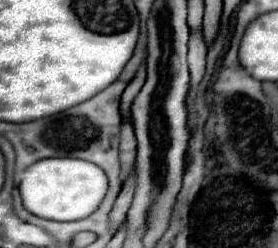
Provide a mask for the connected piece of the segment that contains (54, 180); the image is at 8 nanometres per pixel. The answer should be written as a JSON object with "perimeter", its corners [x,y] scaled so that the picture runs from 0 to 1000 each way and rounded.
{"perimeter":[[[158,641],[129,649],[79,698],[79,730],[65,746],[72,794],[86,835],[151,875],[151,883],[194,883],[194,891],[273,891],[302,883],[324,859],[338,859],[374,802],[388,762],[381,698],[302,641]]]}

